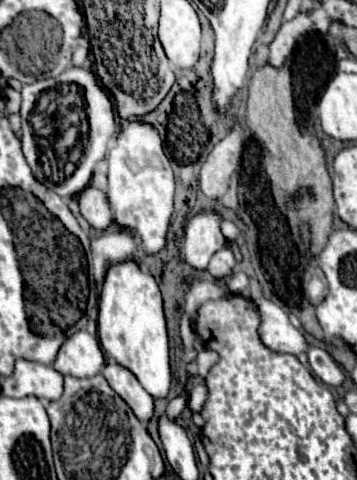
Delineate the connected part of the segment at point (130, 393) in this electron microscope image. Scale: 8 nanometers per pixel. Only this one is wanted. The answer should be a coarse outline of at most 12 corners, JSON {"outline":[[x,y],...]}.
{"outline":[[107,362],[103,376],[143,424],[153,418],[153,398],[129,370]]}

